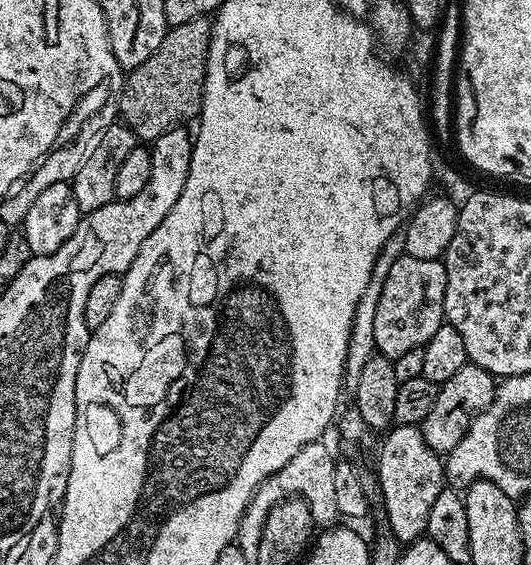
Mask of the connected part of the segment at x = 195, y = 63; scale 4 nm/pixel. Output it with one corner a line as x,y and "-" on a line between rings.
203,16
180,26
172,26
168,29
165,40
161,40
157,52
153,52
153,56
149,56
149,60
145,60
145,64
141,64
124,77
123,88
117,94
117,114
122,125
132,130
140,143
154,143
155,139
183,120
190,110
195,112
200,109
203,101
203,75
207,69
208,37
209,22

